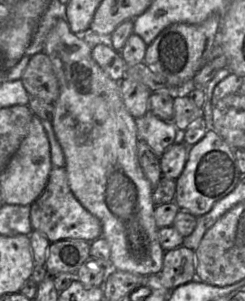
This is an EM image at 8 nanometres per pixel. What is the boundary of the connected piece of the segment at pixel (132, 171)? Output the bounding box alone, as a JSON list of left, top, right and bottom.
[43,18,165,276]

